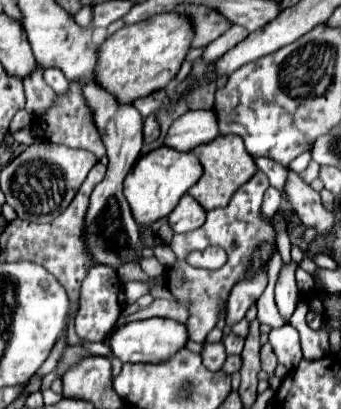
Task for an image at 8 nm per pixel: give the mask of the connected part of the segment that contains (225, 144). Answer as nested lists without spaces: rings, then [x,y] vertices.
[[[217,136],[215,140],[211,140],[207,144],[201,144],[193,152],[201,160],[201,164],[203,164],[203,176],[189,190],[189,194],[205,210],[227,206],[229,200],[231,200],[231,196],[235,194],[235,190],[239,190],[239,186],[243,186],[245,182],[249,182],[255,176],[255,172],[257,172],[257,164],[251,158],[251,154],[247,154],[247,150],[243,146],[243,140],[239,136]]]

